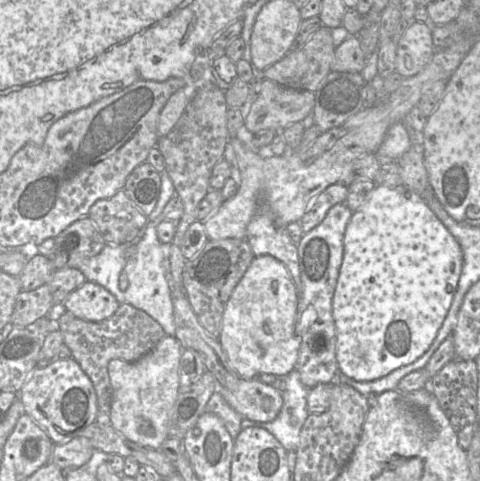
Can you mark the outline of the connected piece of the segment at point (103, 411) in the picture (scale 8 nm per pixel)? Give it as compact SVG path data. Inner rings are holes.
M120 304L110 318L102 321L86 321L66 311L55 323L55 327L63 334L64 344L71 350L72 358L79 363L93 383L98 402L97 425L111 425L112 387L108 363L112 359L136 362L166 336L165 331L150 315L130 304Z

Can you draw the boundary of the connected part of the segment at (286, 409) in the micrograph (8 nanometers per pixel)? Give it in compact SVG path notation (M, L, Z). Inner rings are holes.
M293 369L287 374L286 388L282 392L283 404L276 418L270 422L255 422L242 418L241 429L263 428L270 432L287 452L296 452L301 428L309 415L307 409L309 390L301 383L298 371Z

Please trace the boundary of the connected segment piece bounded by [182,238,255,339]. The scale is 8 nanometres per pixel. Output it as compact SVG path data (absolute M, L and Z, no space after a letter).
M227 238L208 240L194 258L186 261L182 275L184 292L199 322L212 337L219 338L225 306L254 257L246 238Z

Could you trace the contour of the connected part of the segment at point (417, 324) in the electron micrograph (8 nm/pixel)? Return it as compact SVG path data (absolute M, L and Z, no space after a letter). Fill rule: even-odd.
M376 185L367 200L352 213L344 233L343 260L333 296L338 371L356 381L372 381L420 358L429 349L442 326L456 293L462 266L463 253L459 243L416 193L404 185L397 187Z

